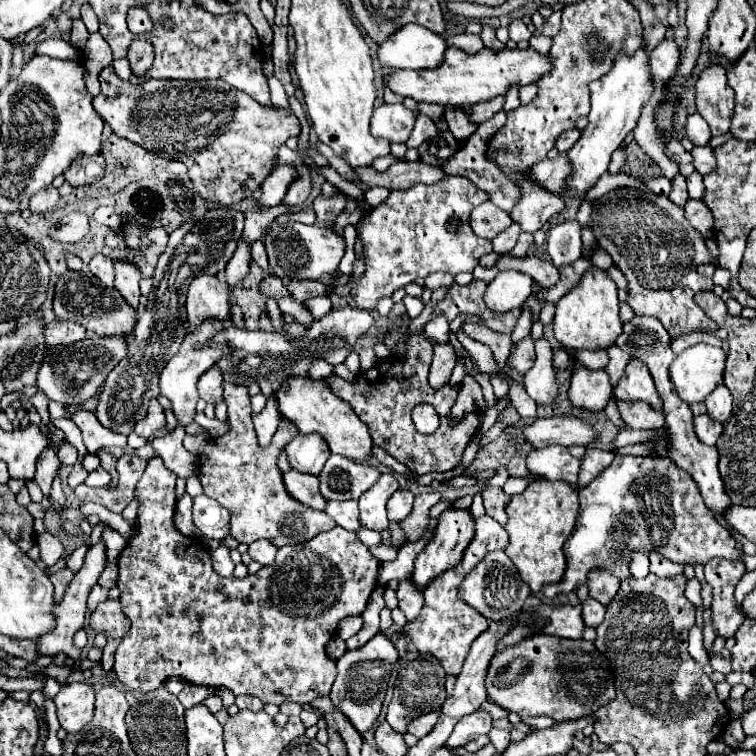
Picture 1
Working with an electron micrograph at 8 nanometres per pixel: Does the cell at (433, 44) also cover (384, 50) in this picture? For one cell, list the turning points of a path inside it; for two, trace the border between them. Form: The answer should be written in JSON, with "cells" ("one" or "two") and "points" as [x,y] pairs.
{"cells":"one","points":[[409,48]]}

